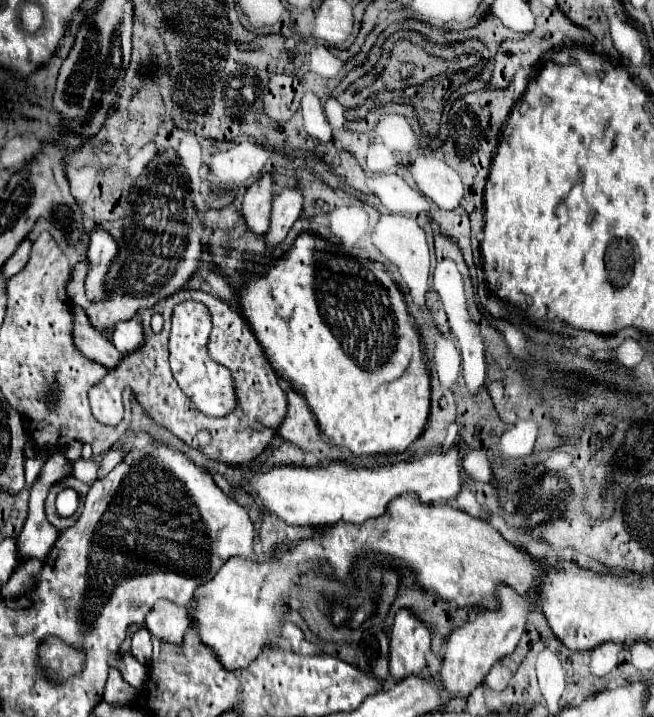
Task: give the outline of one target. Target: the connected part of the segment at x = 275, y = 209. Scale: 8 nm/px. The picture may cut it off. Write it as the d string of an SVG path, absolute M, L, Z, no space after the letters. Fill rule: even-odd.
M284 188L274 200L270 210L270 226L264 234L266 250L274 250L288 234L292 224L302 214L302 194L294 188Z

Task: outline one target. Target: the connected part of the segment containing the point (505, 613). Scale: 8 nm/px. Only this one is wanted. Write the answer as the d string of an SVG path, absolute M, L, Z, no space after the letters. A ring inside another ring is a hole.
M498 586L498 608L486 610L482 608L472 620L462 624L458 630L450 634L444 648L442 668L440 668L440 684L448 698L468 698L470 692L484 684L486 674L494 666L494 662L510 656L524 632L524 622L530 610L530 596L514 594L508 586Z

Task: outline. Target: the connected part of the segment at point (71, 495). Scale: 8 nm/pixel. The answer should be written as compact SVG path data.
M64 490L58 498L58 508L60 508L60 516L72 516L76 512L76 492L72 490Z

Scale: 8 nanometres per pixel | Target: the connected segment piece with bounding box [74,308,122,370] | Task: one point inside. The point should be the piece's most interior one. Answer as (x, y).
(94, 344)

